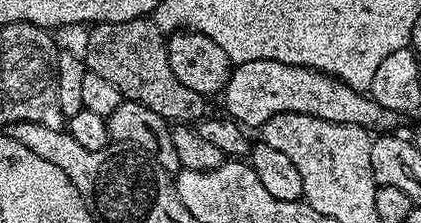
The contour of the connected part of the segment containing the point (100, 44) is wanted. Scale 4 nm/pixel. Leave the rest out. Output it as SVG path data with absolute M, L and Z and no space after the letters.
M154 19L96 24L89 32L84 63L89 71L112 82L112 86L120 90L123 100L140 102L140 106L156 110L156 114L160 114L167 122L197 122L207 115L207 97L196 94L196 90L188 90L188 86L184 86L184 82L172 74L166 49L168 36Z

